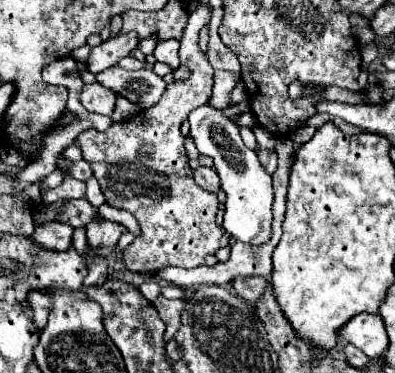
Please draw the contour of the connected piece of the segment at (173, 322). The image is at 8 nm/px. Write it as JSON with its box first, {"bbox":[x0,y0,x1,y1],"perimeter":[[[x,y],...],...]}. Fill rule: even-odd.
{"bbox":[153,297,185,343],"perimeter":[[[159,297],[157,301],[153,301],[153,305],[159,309],[161,319],[163,319],[165,325],[167,325],[167,331],[169,331],[169,333],[165,333],[165,343],[169,343],[169,341],[173,339],[173,335],[181,329],[181,313],[183,313],[185,301],[183,301],[183,299],[169,301],[169,299],[165,299],[165,297]]]}

